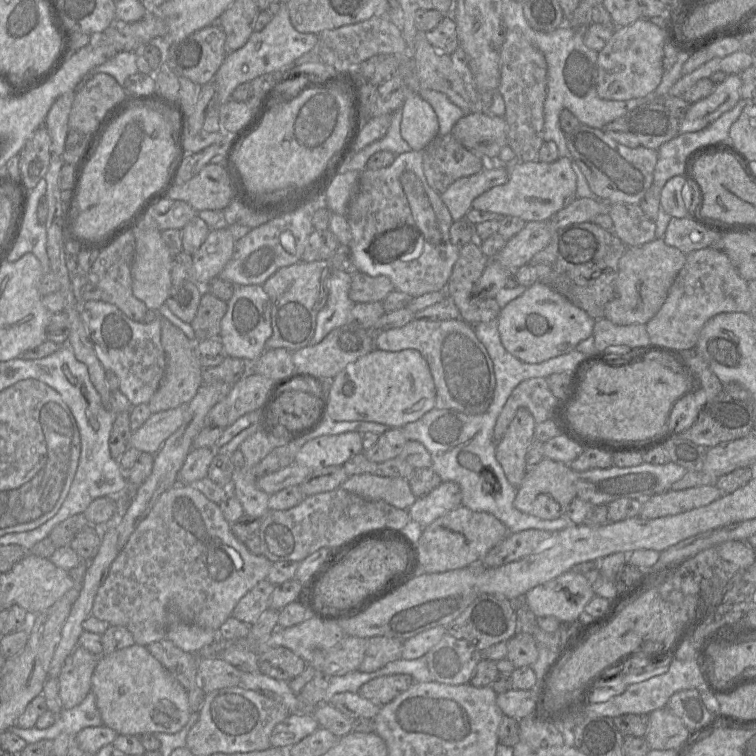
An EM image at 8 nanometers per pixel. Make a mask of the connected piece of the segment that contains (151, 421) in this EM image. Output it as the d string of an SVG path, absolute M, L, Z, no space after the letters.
M184 407L152 414L138 430L131 433L129 445L140 452L155 454L164 441L182 425Z

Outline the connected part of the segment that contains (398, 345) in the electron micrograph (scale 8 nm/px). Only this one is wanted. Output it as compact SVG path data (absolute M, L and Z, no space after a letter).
M414 319L401 328L387 330L374 340L375 349L398 352L405 349L419 351L427 361L436 388L436 409L450 409L468 415L483 414L489 408L496 386L493 362L475 334L474 327L464 320L427 321Z

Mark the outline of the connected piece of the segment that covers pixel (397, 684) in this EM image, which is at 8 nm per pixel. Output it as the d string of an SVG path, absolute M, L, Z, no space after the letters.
M408 674L380 676L363 684L357 692L380 706L386 705L415 683Z

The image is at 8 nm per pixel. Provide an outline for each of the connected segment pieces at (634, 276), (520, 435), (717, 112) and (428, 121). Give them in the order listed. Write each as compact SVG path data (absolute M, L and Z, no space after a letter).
M655 238L653 241L641 246L627 247L618 262L615 297L606 304L604 317L617 325L646 324L664 304L668 291L685 261L686 254L675 247L667 245L663 239Z
M519 408L508 429L496 444L496 459L508 482L518 488L528 471L526 454L534 441L536 423L526 408Z
M728 74L710 95L690 104L686 115L680 120L679 134L701 130L731 110L741 99L740 87L739 74Z
M408 88L400 128L401 137L414 151L423 151L439 134L439 122L432 106Z

